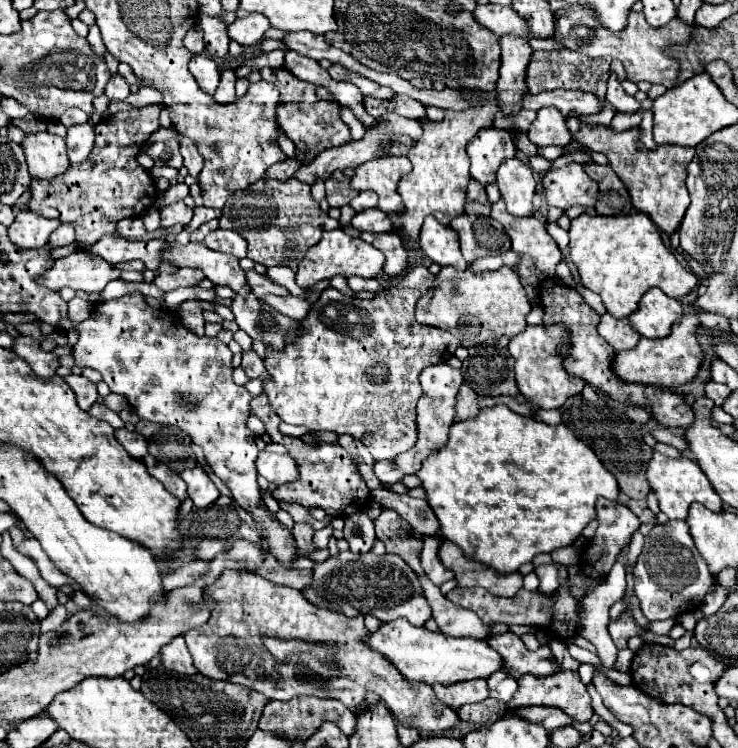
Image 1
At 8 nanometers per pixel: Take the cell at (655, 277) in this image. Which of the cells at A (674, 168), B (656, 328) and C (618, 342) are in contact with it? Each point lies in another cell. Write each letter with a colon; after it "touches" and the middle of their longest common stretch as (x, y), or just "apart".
A: touches (650, 218)
B: touches (649, 289)
C: touches (615, 317)

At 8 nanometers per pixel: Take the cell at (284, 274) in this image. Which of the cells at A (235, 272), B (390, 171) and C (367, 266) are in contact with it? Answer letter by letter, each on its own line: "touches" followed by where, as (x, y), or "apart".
A: apart
B: apart
C: touches (297, 283)

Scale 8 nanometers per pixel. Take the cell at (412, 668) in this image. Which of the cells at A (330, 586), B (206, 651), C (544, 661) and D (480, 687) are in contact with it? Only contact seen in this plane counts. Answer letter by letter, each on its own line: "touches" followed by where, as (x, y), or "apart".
A: touches (405, 620)
B: touches (392, 663)
C: touches (495, 650)
D: touches (459, 681)

